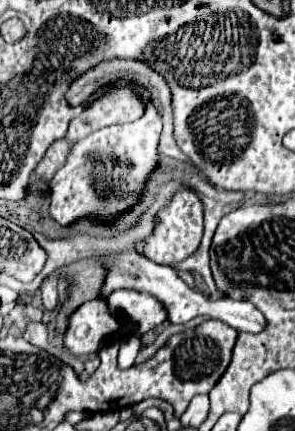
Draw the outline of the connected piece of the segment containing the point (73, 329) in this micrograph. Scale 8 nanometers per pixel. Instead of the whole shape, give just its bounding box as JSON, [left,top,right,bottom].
[64,300,121,356]

